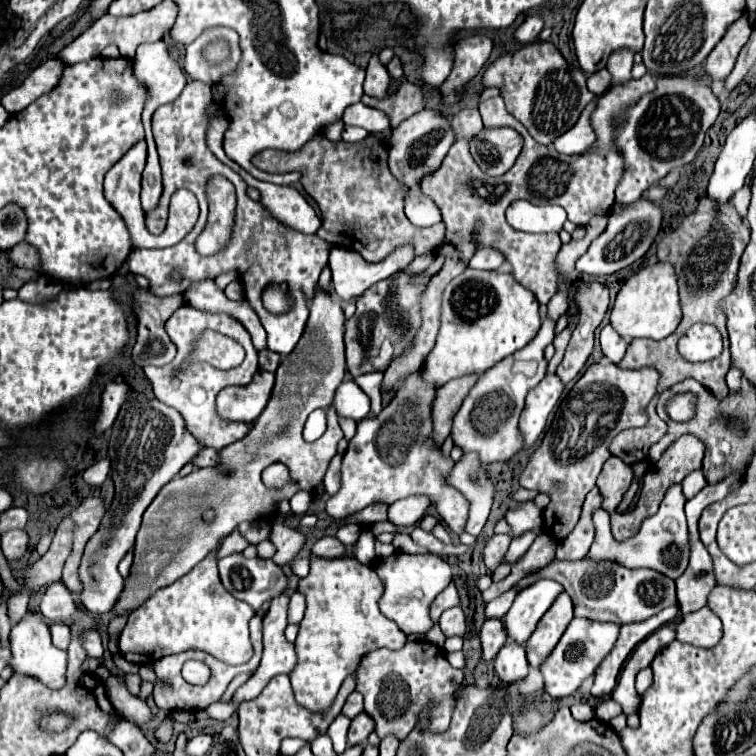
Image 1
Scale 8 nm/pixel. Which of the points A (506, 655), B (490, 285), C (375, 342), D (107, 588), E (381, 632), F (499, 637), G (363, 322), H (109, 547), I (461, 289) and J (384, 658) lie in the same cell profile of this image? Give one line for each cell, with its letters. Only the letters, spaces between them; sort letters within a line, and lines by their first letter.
A
B I
C G
D H
E
F
J

